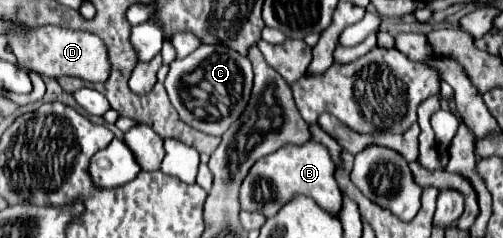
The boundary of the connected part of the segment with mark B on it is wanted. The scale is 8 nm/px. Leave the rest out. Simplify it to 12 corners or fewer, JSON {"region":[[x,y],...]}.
{"region":[[310,140],[260,158],[242,210],[266,218],[310,196],[330,216],[342,192],[328,150]]}

